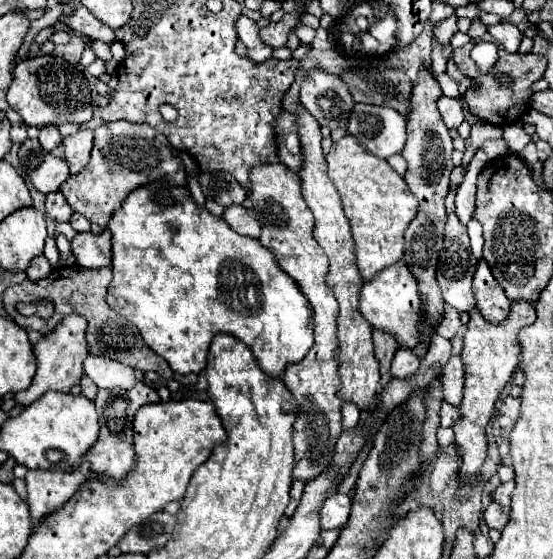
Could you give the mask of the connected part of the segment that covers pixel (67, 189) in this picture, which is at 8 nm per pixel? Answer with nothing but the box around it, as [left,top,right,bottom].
[60,121,186,227]

